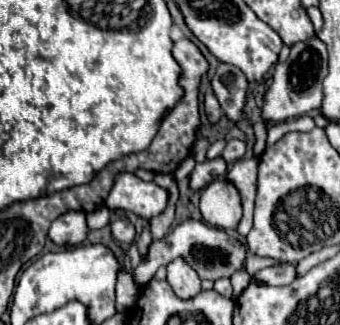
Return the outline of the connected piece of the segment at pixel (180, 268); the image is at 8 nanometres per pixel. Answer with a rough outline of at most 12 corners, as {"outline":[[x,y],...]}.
{"outline":[[182,258],[168,264],[168,284],[182,300],[200,292],[200,278]]}

